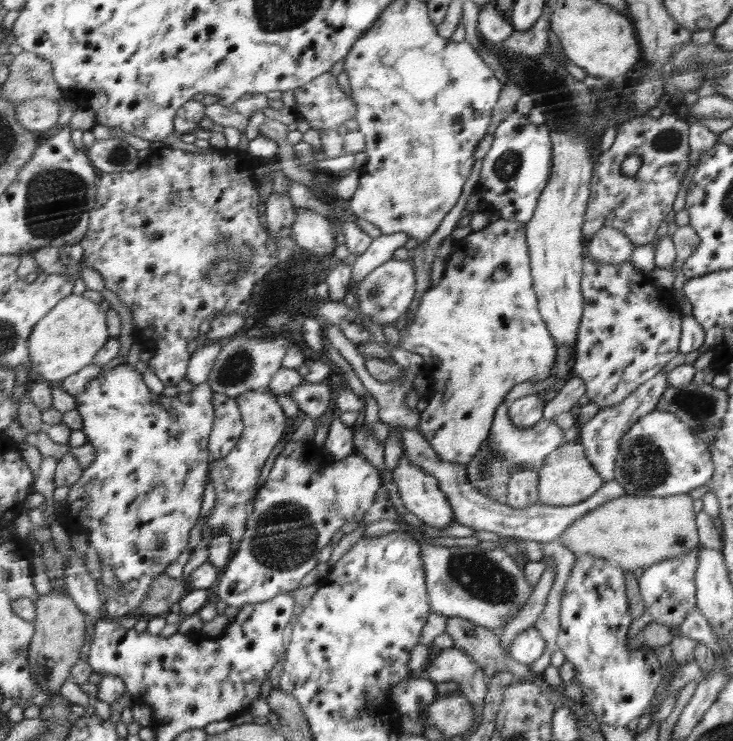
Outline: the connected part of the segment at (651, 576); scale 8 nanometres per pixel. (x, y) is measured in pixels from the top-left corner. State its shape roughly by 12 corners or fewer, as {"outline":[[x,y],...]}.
{"outline":[[702,546],[643,570],[653,621],[679,625],[696,607]]}

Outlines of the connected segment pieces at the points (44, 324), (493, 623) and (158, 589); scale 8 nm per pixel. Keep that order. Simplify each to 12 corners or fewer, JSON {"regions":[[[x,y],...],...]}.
{"regions":[[[74,294],[37,325],[38,374],[60,385],[110,339],[100,303]],[[421,543],[431,612],[499,632],[533,591],[502,548]],[[158,577],[139,615],[165,616],[190,592],[186,577]]]}

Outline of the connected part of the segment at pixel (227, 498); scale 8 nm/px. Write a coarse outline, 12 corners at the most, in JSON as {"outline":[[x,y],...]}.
{"outline":[[236,397],[243,433],[214,461],[206,525],[231,558],[256,504],[260,470],[286,430],[277,398]]}

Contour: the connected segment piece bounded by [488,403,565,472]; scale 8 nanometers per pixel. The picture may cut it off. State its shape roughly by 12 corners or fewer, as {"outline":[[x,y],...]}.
{"outline":[[501,403],[488,440],[512,467],[536,472],[563,445],[564,429],[540,419],[516,428]]}

